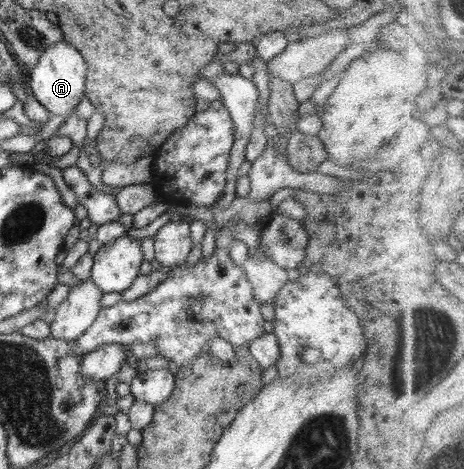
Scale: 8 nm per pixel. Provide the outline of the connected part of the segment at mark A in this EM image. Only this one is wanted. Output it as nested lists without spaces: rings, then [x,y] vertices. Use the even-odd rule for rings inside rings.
[[[61,40],[41,52],[37,65],[27,72],[26,88],[51,115],[70,115],[84,96],[87,72],[83,55]]]

